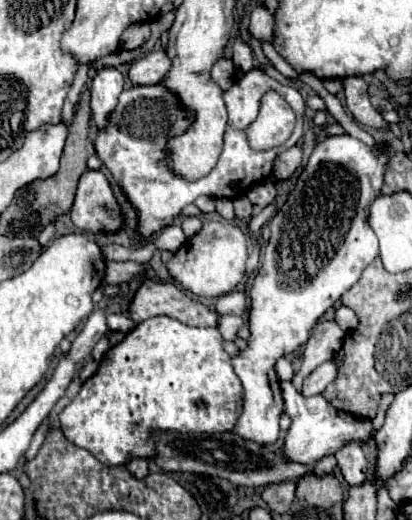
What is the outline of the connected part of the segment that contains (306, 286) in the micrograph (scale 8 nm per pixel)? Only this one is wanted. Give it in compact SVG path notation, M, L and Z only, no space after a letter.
M347 133L323 139L315 147L313 155L309 157L309 163L299 175L299 181L295 189L289 193L285 205L271 219L269 223L271 239L265 245L261 267L257 269L257 275L249 291L251 339L247 341L247 349L241 351L241 355L233 357L235 373L239 375L245 389L245 405L233 431L243 439L249 439L261 445L269 445L279 439L279 417L283 413L283 397L281 397L279 379L275 377L275 369L273 369L275 361L279 357L291 355L293 351L297 351L301 345L307 343L317 319L329 307L333 307L333 303L347 289L351 289L359 281L363 269L379 255L377 237L367 223L367 215L369 215L371 203L381 193L383 173L389 165L391 155L393 155L393 149L389 143L375 143L373 147L369 147L355 137L349 137Z

